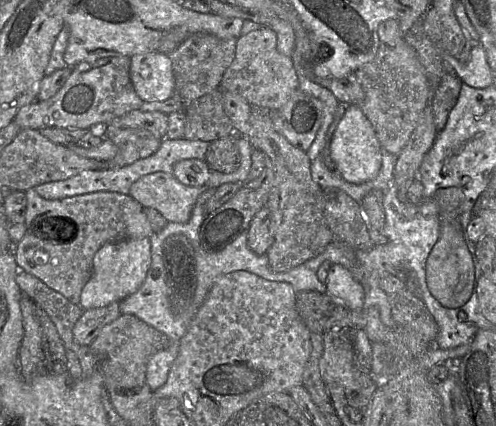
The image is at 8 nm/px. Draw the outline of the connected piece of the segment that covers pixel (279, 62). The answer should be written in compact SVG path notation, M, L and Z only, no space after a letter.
M272 27L240 36L234 61L223 76L220 89L241 95L254 108L281 109L292 93L299 89L299 77L296 62L279 51L278 40L278 34Z

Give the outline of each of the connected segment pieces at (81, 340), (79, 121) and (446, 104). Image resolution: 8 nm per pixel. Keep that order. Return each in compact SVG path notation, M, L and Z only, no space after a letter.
M117 301L103 307L83 310L73 327L75 341L80 345L89 346L102 328L113 322L121 314Z
M111 56L74 67L64 86L45 101L35 100L24 106L14 122L23 129L45 128L98 130L115 118L140 109L144 101L137 95L130 79L131 57Z
M447 72L434 89L431 107L437 134L445 128L449 115L455 107L462 81L453 72Z

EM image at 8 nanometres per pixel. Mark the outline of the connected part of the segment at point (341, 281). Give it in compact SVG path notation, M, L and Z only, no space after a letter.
M341 264L332 265L326 280L327 295L353 311L364 309L365 291L361 282Z

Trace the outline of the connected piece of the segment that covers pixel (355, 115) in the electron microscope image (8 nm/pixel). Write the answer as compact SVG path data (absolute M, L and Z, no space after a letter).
M348 105L331 143L331 158L348 182L362 184L374 180L382 165L382 147L371 122L359 105Z

